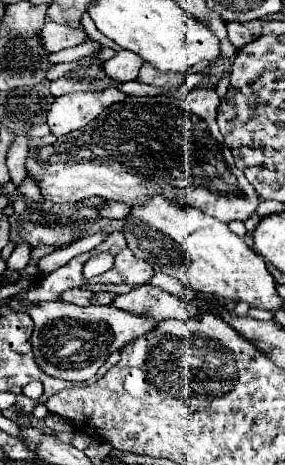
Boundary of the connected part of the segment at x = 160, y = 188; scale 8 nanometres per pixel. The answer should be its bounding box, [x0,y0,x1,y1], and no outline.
[24,88,262,222]

